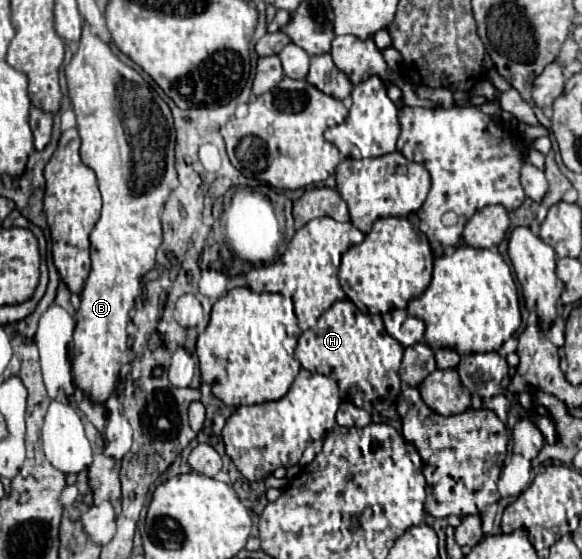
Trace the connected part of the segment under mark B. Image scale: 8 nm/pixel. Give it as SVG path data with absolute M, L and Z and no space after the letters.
M84 23L82 37L76 55L66 65L68 93L78 119L78 133L82 139L80 157L94 169L102 193L102 215L90 235L92 247L92 271L80 293L80 307L76 311L76 327L72 339L72 373L76 387L94 403L106 403L112 393L116 393L122 367L134 361L134 351L128 345L128 323L130 311L136 297L142 291L142 277L156 263L156 249L162 243L160 213L168 195L178 187L178 177L174 169L174 123L166 101L150 87L150 83L132 67L122 63L98 35L90 31Z

